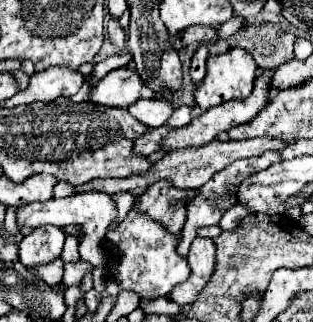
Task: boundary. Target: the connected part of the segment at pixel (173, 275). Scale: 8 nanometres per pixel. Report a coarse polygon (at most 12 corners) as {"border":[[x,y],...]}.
{"border":[[131,209],[103,237],[107,277],[139,299],[191,275],[181,233]]}

